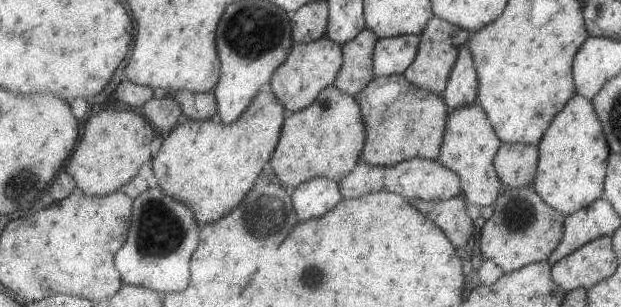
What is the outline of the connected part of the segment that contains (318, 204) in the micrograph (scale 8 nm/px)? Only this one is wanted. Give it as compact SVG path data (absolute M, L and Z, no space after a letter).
M315 178L299 185L292 198L301 221L306 222L329 213L342 200L342 194L338 182Z

